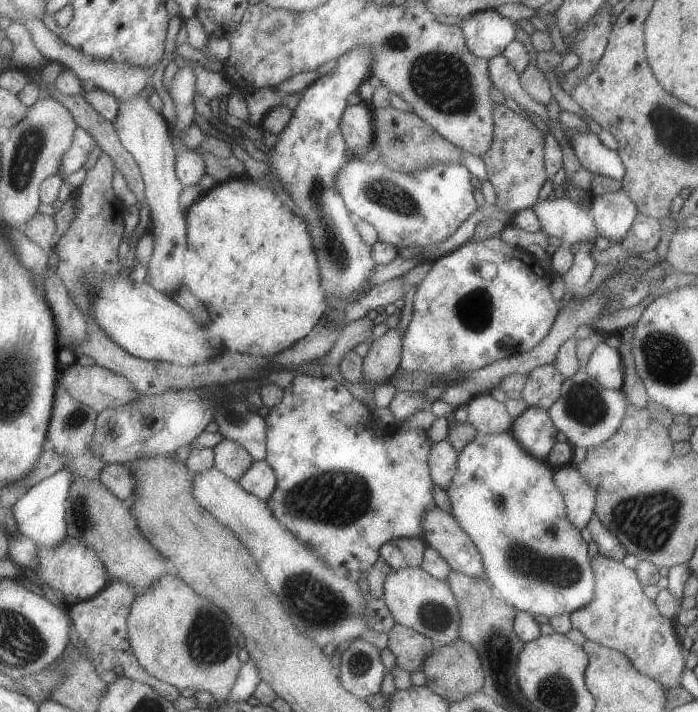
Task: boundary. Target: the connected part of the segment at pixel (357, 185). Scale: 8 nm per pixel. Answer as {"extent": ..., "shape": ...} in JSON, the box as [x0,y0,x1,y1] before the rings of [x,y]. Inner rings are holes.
{"extent":[337,155,480,248],"shape":[[[350,155],[347,164],[337,176],[337,190],[353,216],[367,221],[375,228],[379,240],[391,243],[397,248],[425,248],[453,236],[464,222],[479,210],[480,206],[475,200],[475,186],[471,180],[473,173],[463,163],[439,162],[431,168],[405,174],[391,170],[380,157],[366,155],[359,159],[355,155]]]}

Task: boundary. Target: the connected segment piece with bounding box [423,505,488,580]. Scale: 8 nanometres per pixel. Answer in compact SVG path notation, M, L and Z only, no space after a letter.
M433 506L423 516L423 528L428 546L436 548L453 569L473 578L488 580L483 555L451 512Z

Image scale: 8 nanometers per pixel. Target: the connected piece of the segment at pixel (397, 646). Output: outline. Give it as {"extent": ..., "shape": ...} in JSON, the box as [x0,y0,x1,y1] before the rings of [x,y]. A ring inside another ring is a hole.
{"extent":[388,624,435,674],"shape":[[[395,624],[395,628],[389,632],[388,649],[395,656],[395,663],[411,674],[424,668],[427,656],[435,647],[431,638],[403,624]]]}

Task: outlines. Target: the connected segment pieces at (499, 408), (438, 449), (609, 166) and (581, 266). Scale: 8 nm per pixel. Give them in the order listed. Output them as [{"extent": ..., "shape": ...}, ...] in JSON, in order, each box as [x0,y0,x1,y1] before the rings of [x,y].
[{"extent":[467,393,513,434],"shape":[[[487,393],[477,395],[468,402],[467,421],[481,434],[501,434],[510,430],[513,419],[503,403]]]},{"extent":[429,440,458,491],"shape":[[[449,440],[434,443],[431,452],[429,452],[429,464],[431,467],[431,476],[436,486],[441,486],[447,491],[453,482],[453,476],[457,472],[458,450]]]},{"extent":[569,129,625,181],"shape":[[[575,129],[569,138],[570,145],[579,160],[581,167],[595,175],[607,176],[613,180],[621,181],[625,169],[617,151],[605,147],[597,135],[588,132],[579,132]]]},{"extent":[561,242,595,293],"shape":[[[577,242],[570,245],[570,251],[573,256],[571,268],[561,275],[564,288],[569,288],[572,293],[581,290],[581,287],[591,278],[591,273],[595,268],[595,262],[591,257],[591,249],[595,248],[594,242]]]}]

